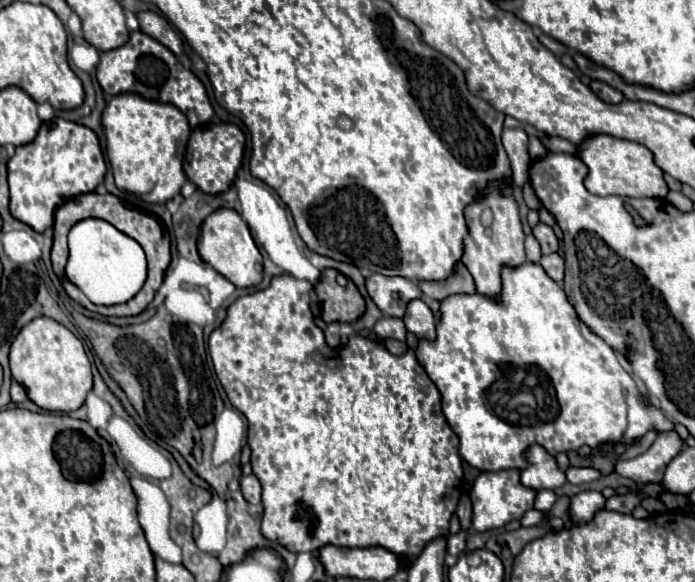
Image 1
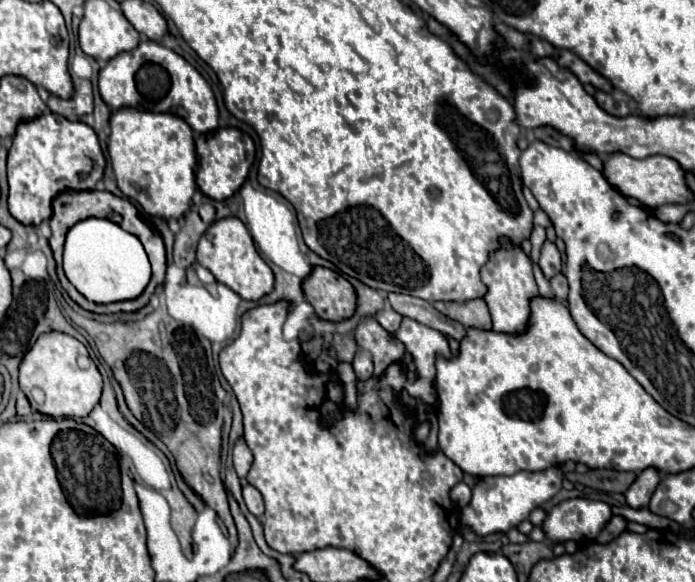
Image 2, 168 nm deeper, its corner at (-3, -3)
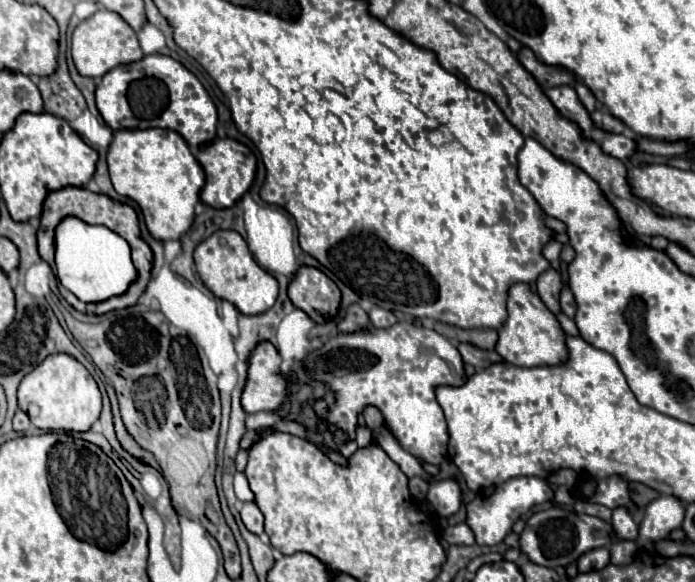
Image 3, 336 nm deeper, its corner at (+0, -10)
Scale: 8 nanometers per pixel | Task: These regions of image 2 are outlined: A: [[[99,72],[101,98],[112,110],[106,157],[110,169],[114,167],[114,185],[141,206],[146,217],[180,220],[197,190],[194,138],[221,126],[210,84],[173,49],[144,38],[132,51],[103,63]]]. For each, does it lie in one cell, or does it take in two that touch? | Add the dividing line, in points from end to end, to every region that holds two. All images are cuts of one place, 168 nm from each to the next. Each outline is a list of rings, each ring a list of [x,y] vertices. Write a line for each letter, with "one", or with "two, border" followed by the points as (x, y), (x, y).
A: two, border (112, 112), (124, 107), (150, 112), (168, 112), (179, 116), (196, 134)

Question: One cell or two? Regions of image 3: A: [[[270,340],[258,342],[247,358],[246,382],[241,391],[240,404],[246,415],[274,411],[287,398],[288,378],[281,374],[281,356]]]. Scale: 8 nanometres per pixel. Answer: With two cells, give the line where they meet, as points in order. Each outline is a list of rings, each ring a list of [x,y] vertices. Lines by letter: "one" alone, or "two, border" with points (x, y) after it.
A: one

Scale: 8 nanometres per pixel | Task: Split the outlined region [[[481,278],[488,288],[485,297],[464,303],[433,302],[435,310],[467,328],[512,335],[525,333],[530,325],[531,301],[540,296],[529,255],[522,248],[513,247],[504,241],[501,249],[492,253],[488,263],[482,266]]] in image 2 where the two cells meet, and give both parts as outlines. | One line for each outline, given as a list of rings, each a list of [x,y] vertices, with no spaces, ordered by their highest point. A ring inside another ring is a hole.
[[[504,241],[501,249],[492,253],[488,263],[482,266],[481,278],[488,288],[483,299],[490,311],[493,324],[491,330],[512,335],[525,333],[530,325],[531,301],[540,296],[529,255],[522,248],[513,247]]]
[[[483,298],[472,299],[464,303],[433,302],[433,306],[445,317],[467,328],[491,330],[493,326],[490,311]]]

